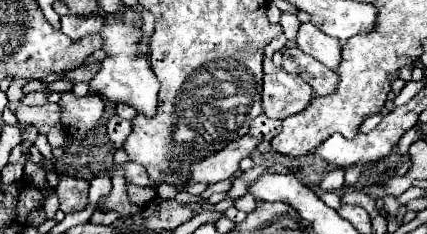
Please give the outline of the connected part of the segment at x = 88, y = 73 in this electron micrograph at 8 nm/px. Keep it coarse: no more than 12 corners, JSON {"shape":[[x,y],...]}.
{"shape":[[100,62],[87,63],[67,72],[63,78],[90,82],[101,67]]}

